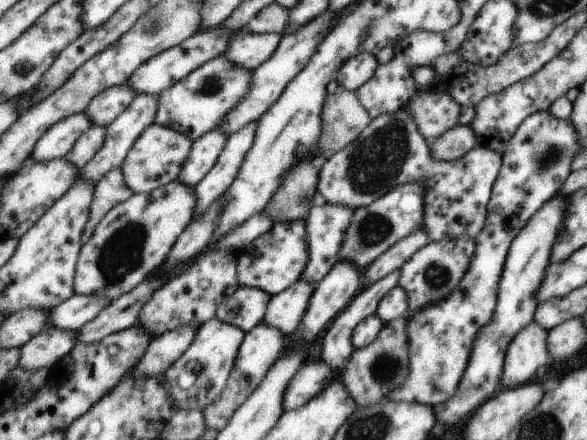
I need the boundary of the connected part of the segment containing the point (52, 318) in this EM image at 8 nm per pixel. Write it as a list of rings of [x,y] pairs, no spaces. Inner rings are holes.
[[[76,293],[69,301],[51,308],[47,326],[78,331],[87,323],[91,323],[111,303],[113,303],[113,299],[109,299],[107,295],[79,295]]]

